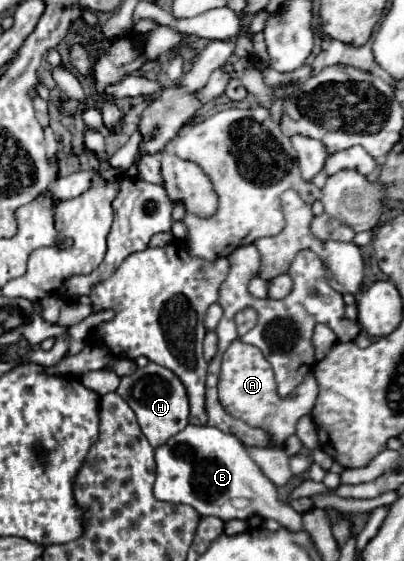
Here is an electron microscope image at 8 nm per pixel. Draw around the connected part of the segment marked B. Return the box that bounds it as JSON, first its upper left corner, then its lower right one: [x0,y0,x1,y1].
[154,425,304,531]

